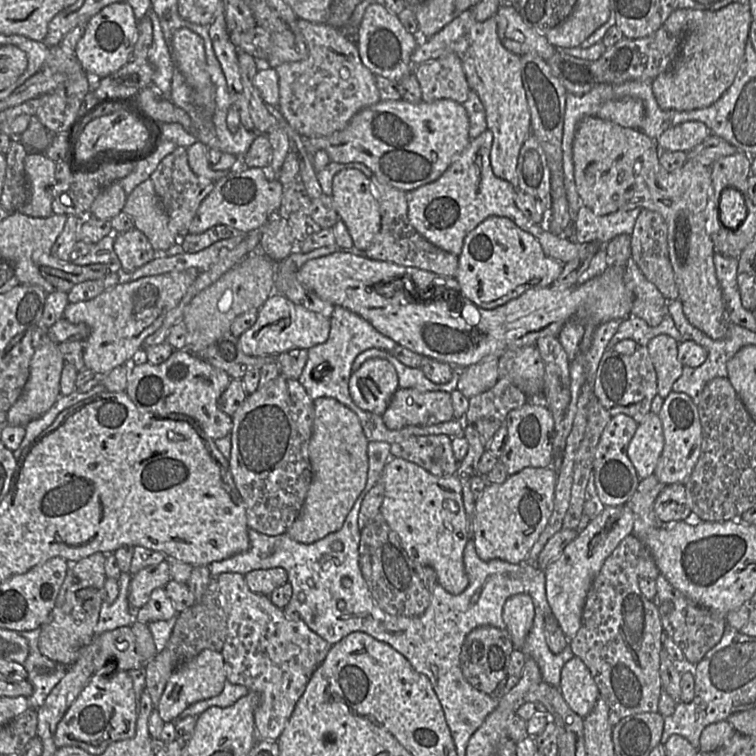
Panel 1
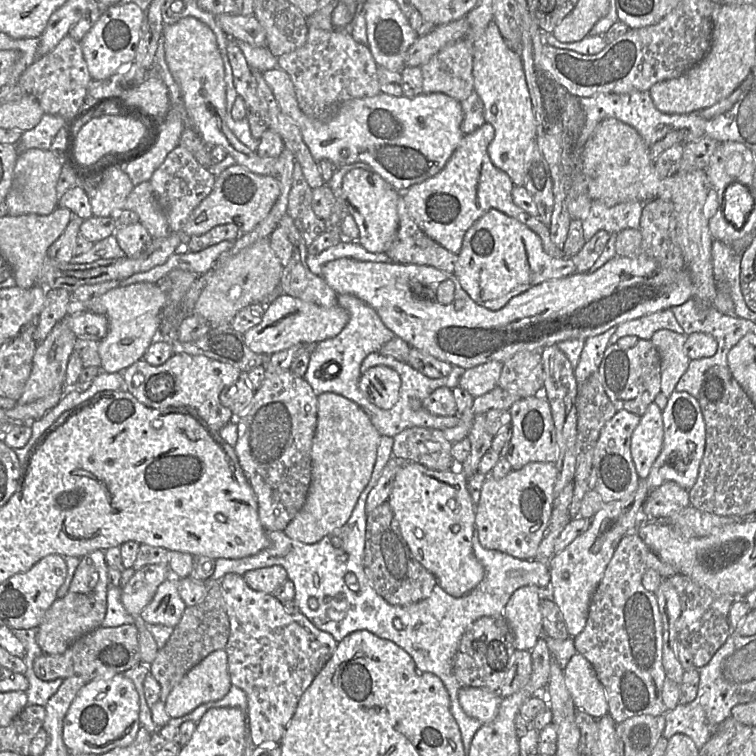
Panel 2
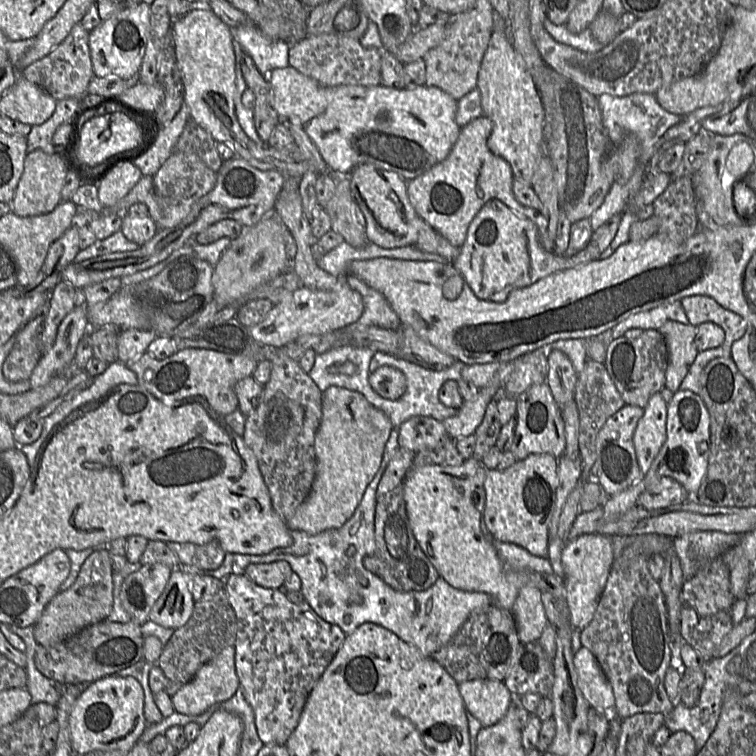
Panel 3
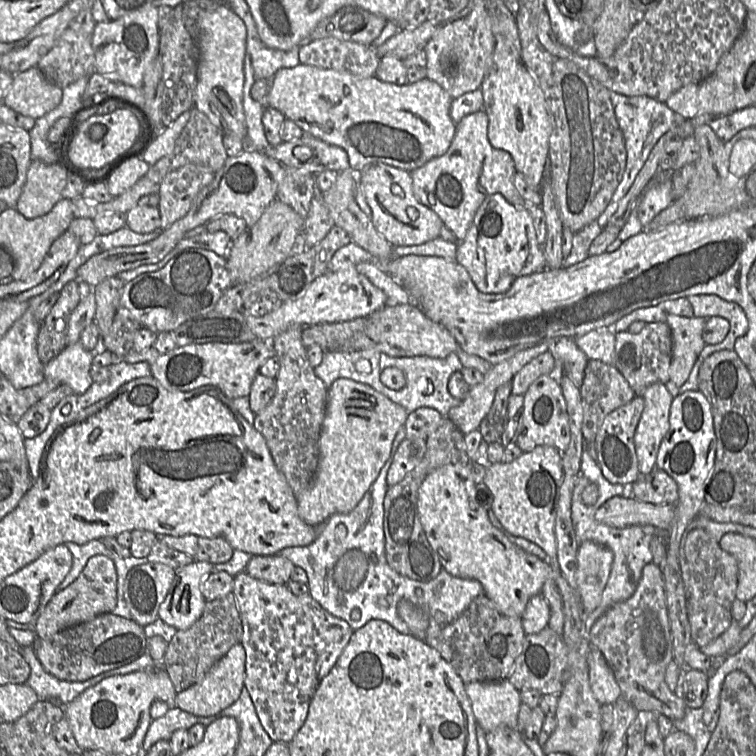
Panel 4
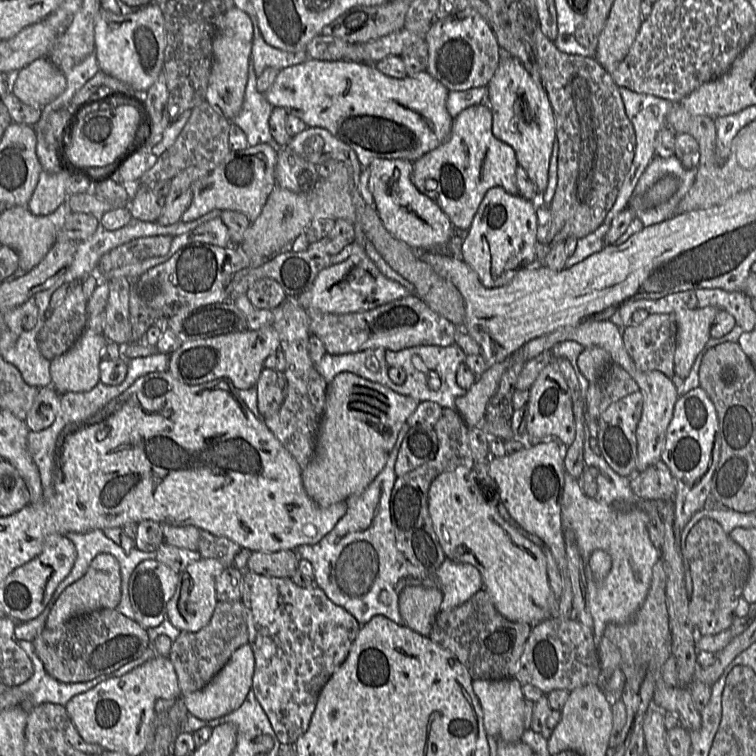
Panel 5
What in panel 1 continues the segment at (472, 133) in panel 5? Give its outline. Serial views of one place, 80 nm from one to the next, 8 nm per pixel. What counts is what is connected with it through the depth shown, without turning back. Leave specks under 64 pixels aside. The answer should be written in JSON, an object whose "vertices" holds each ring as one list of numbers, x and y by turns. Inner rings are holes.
{"vertices":[[486,129,472,139,453,160,446,171,435,181,408,192,408,217,412,226,435,246,459,255,466,235,489,216,502,216,532,234,541,244,544,253,567,264,575,259,585,244,565,236,553,234,546,224,536,224,524,216,515,204,516,188,507,180,497,177,490,163,493,133]]}

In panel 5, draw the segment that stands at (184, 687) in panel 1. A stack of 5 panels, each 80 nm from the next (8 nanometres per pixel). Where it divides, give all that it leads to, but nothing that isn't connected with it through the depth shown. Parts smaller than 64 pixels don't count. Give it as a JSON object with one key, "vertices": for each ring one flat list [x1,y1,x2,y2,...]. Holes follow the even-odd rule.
{"vertices":[[250,645,238,648,222,670,203,689,181,695,189,713,205,721,225,716,237,710,252,689,255,659]]}

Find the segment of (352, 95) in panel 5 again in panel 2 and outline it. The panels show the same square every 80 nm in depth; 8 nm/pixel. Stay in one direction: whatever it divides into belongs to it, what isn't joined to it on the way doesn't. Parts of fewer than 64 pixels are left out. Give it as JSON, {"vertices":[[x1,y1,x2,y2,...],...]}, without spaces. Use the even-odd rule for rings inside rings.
{"vertices":[[272,69,262,73,280,108,299,126,305,144,313,158,329,160,335,169,356,162,367,163,386,182,399,192,421,183,439,173,459,146,464,134,461,130,463,110,461,103,443,93,431,93,408,98,379,93,373,97,356,98,339,104,327,119,316,119,305,115,299,108,293,82,287,72]]}

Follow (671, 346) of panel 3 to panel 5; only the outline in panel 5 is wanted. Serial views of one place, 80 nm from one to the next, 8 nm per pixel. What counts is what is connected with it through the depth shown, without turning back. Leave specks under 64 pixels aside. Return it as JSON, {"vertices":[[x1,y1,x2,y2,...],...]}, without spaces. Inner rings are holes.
{"vertices":[[714,306,680,309,675,312,677,344,674,355,674,374,686,379,697,355,710,337,710,327,720,310]]}

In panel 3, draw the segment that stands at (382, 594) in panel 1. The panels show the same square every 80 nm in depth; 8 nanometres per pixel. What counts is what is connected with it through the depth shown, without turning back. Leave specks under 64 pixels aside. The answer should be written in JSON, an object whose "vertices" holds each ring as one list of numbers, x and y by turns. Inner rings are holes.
{"vertices":[[403,483,383,498,377,499,375,542,377,551,365,557,364,566,395,591,425,591,440,577,413,534,404,499]]}

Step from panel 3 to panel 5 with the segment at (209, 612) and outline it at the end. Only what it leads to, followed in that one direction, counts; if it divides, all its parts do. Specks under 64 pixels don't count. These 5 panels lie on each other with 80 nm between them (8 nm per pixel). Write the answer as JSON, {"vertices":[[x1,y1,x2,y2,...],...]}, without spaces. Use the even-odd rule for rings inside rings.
{"vertices":[[241,601,218,602,210,622,197,632,181,632,168,655,174,666,180,695,188,695,207,686,227,664,232,654,248,644,247,614]]}

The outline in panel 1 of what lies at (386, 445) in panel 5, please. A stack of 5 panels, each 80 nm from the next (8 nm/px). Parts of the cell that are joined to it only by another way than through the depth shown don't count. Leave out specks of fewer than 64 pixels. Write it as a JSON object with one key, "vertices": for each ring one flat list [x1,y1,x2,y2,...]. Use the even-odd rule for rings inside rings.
{"vertices":[[329,397,314,401,309,443,312,481,298,517,286,532,292,539,310,544,342,528,367,482,368,444,360,420,350,408]]}

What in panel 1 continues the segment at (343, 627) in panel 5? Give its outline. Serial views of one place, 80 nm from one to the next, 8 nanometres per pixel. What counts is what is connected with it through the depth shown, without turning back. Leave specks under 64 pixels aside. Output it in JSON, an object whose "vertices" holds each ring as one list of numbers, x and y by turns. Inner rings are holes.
{"vertices":[[225,572,216,579,227,614,227,636,221,650,226,680,232,684,243,685,249,691,259,695,259,704,254,712,256,743,277,741,313,673,325,660,333,645,313,632,303,620,287,619,284,610,275,606,269,596,252,592,245,582,244,575,237,572]]}

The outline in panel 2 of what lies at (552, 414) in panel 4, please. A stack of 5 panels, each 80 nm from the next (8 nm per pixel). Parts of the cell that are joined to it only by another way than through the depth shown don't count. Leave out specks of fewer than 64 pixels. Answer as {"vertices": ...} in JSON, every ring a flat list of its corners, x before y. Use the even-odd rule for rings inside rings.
{"vertices":[[543,394,520,398,509,409,511,414,511,439,505,459,512,470,519,470,530,462,555,463,559,456,556,429,548,400]]}

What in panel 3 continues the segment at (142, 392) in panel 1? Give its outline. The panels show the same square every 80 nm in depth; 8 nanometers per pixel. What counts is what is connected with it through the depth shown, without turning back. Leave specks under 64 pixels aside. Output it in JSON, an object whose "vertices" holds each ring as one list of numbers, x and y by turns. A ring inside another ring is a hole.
{"vertices":[[187,348,179,350,163,360,144,352,126,366,137,375,140,386,164,403,202,396,208,407,217,415,225,417,238,409,234,386,240,380,252,376,259,361,243,355,232,355,210,349]]}

